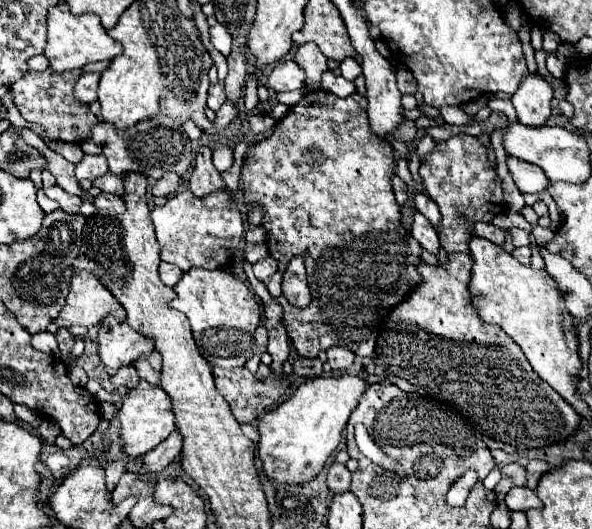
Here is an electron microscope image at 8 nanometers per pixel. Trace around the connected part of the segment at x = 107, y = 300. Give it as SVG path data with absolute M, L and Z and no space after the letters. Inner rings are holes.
M86 270L74 274L70 284L70 294L66 306L54 320L58 328L70 326L92 326L104 320L104 316L114 314L118 320L126 320L126 310L122 304L106 290L98 278Z

